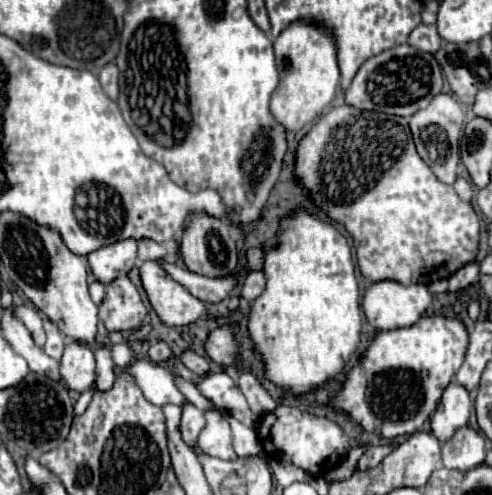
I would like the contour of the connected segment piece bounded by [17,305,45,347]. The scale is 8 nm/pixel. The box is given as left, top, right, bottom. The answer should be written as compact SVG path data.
M21 305L21 307L17 307L17 317L31 331L35 345L37 347L43 347L45 345L45 331L43 331L43 323L41 323L41 313L37 309L31 309L27 305Z

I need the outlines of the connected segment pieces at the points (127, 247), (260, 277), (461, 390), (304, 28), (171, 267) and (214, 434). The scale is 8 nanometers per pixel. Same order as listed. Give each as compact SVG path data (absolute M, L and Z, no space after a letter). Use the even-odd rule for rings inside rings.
M125 239L89 253L89 267L101 283L127 275L137 261L137 241Z
M251 271L243 283L243 289L241 289L241 297L245 301L255 301L265 289L265 273L263 271Z
M451 383L445 389L435 413L431 415L431 433L439 439L439 443L449 441L449 437L453 437L457 429L467 425L469 411L471 411L469 393L465 391L465 387Z
M301 19L281 31L281 35L273 43L273 49L281 83L271 97L271 113L287 131L299 131L305 125L313 123L313 119L335 97L341 81L337 65L337 41L325 25Z
M159 263L177 283L181 283L193 297L205 301L205 303L221 303L231 295L231 291L237 285L237 275L227 275L227 277L203 277L195 275L189 269L181 269L175 263Z
M205 411L205 419L207 419L207 427L201 431L197 447L205 455L219 457L225 461L235 461L237 453L233 451L229 423L217 411Z

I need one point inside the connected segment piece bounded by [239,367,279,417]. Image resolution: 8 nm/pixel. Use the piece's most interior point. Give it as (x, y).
(260, 400)

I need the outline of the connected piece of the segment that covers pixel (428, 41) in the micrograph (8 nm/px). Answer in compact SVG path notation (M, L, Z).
M423 23L417 25L407 37L407 45L413 45L427 53L435 53L441 47L441 37L437 33L437 25L423 25Z

